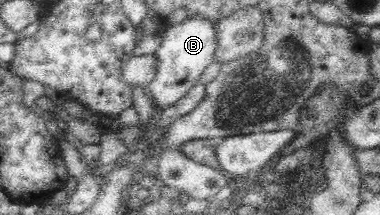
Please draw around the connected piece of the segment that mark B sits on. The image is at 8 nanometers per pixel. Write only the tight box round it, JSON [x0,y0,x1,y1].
[145,18,216,110]

